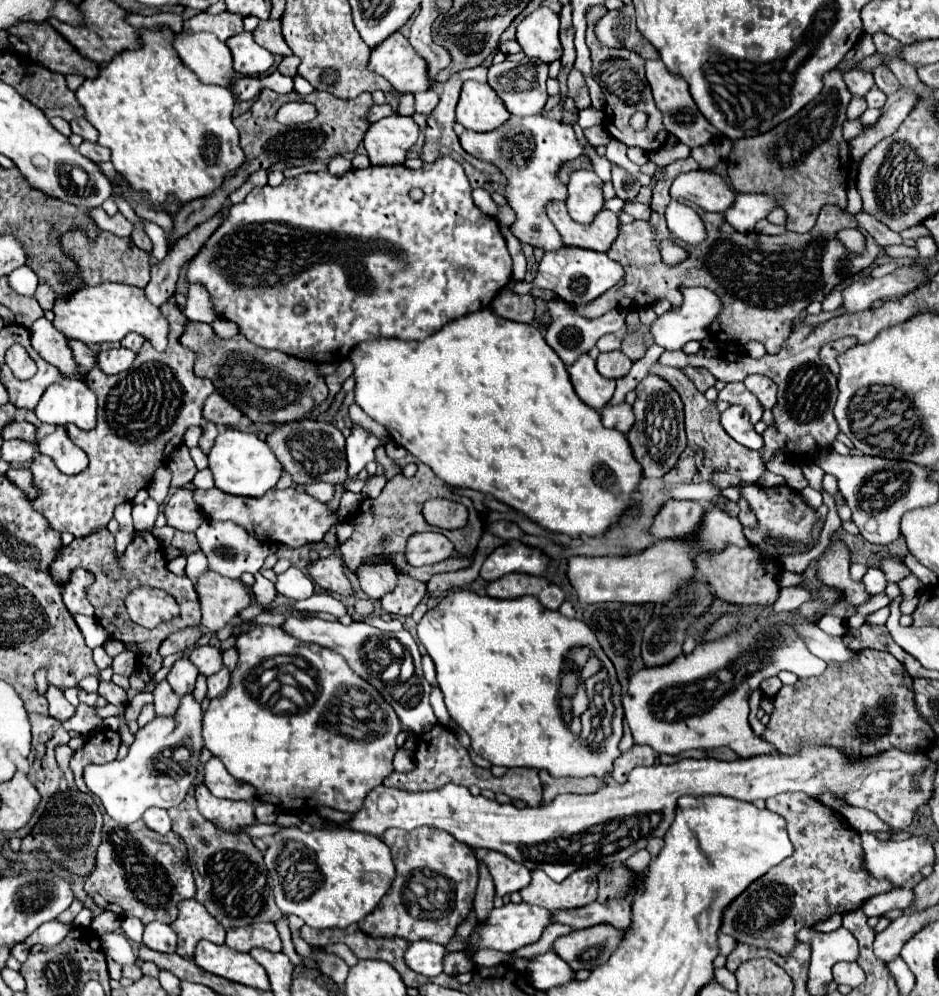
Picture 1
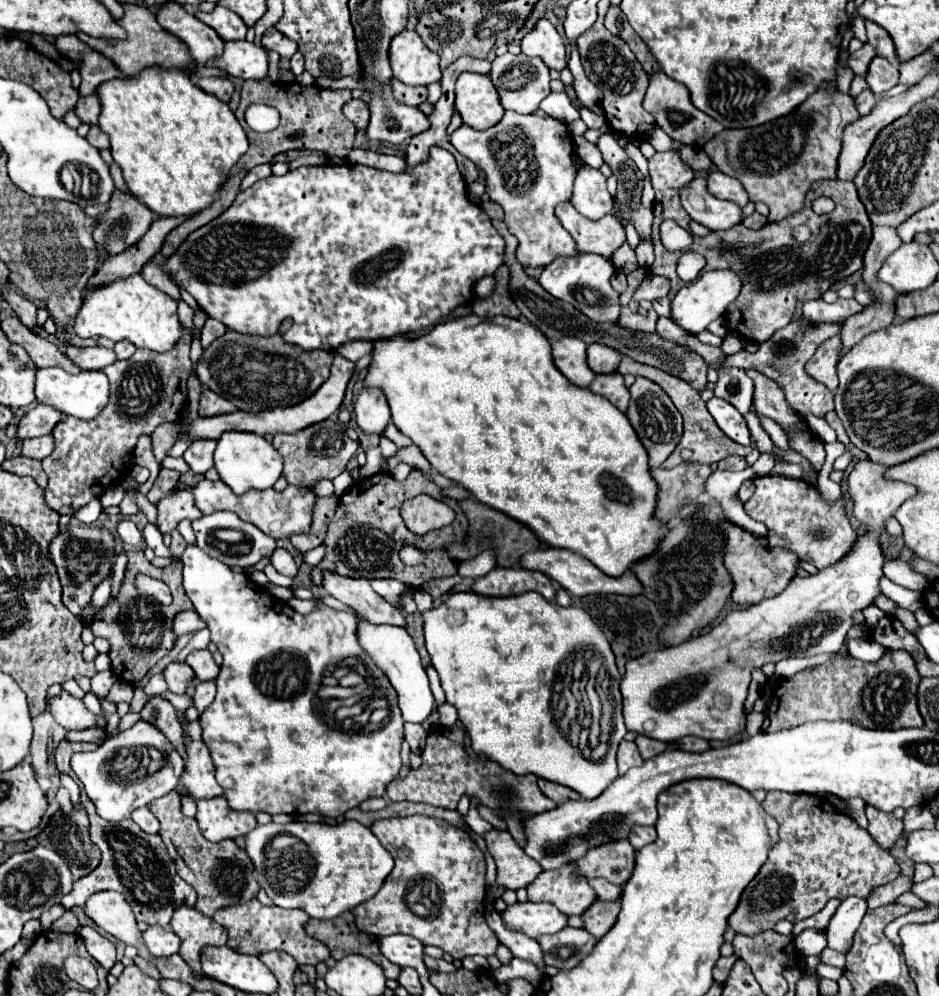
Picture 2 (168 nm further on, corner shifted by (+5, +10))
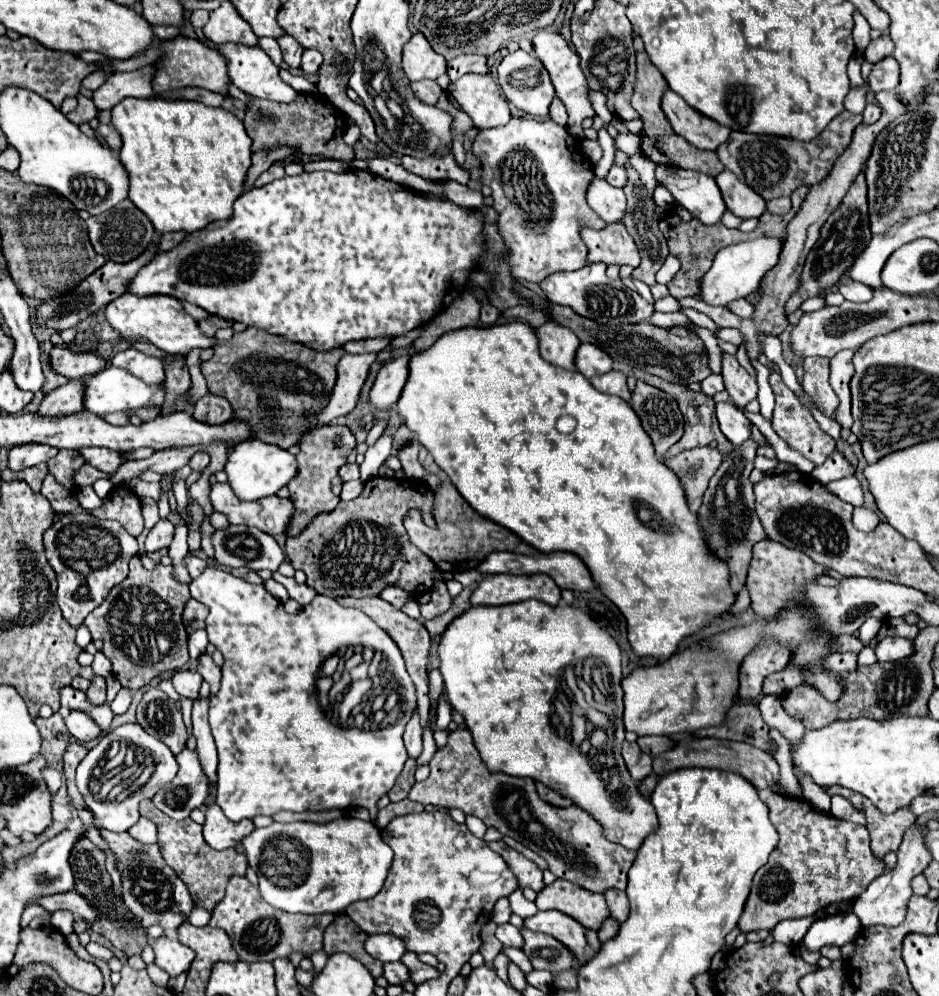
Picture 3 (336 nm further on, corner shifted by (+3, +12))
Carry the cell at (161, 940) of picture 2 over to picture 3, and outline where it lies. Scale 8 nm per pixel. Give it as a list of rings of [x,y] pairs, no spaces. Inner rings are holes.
[[[162,936],[154,942],[154,952],[156,952],[154,964],[158,968],[162,968],[164,972],[168,972],[170,978],[176,978],[176,976],[188,972],[192,966],[192,960],[196,958],[190,948],[186,948],[178,940],[172,940],[166,936]]]

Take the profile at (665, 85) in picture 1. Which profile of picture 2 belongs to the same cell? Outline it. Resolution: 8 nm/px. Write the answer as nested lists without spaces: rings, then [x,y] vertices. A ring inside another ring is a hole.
[[[656,72],[650,74],[650,84],[642,102],[644,110],[650,112],[656,118],[656,124],[674,140],[680,140],[688,146],[696,146],[702,148],[714,134],[718,134],[722,130],[720,122],[716,122],[714,118],[710,118],[708,114],[704,114],[702,110],[698,110],[688,94],[688,88],[682,84],[676,84],[676,80],[668,78],[664,72]]]

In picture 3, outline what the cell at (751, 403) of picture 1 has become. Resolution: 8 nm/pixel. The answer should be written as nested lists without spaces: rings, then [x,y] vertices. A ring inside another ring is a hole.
[[[730,354],[722,356],[722,378],[724,378],[726,392],[730,394],[730,400],[736,406],[744,408],[750,400],[756,398],[758,394],[756,376],[750,376],[748,370],[738,364],[736,356]]]

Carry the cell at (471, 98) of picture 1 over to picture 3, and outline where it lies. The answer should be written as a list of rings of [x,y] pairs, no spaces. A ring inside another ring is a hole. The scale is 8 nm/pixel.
[[[464,74],[456,82],[450,82],[446,90],[456,98],[478,130],[504,126],[512,118],[510,104],[490,74]]]

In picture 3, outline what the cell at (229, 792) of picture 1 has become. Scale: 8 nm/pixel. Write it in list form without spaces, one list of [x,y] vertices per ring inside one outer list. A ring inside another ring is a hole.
[[[186,748],[182,754],[176,756],[176,760],[180,766],[176,778],[170,780],[166,788],[160,788],[160,792],[154,794],[152,802],[166,816],[174,820],[184,820],[194,808],[204,806],[210,784],[200,768],[198,754],[194,750]]]

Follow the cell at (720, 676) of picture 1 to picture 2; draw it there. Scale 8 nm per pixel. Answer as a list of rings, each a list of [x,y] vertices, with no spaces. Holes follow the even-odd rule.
[[[866,458],[858,460],[848,474],[852,514],[866,526],[866,534],[858,536],[852,550],[840,558],[836,566],[818,570],[814,576],[796,576],[778,596],[744,610],[732,610],[718,626],[708,630],[708,634],[630,660],[620,684],[626,728],[662,742],[674,742],[684,736],[732,740],[746,730],[744,700],[752,670],[792,656],[792,652],[780,650],[786,636],[794,634],[800,626],[814,624],[818,616],[826,614],[830,624],[822,634],[822,654],[838,652],[852,626],[850,614],[870,606],[874,596],[880,594],[878,580],[886,562],[882,554],[886,520],[896,514],[904,500],[916,494],[916,486],[884,478],[886,470],[888,466]]]

